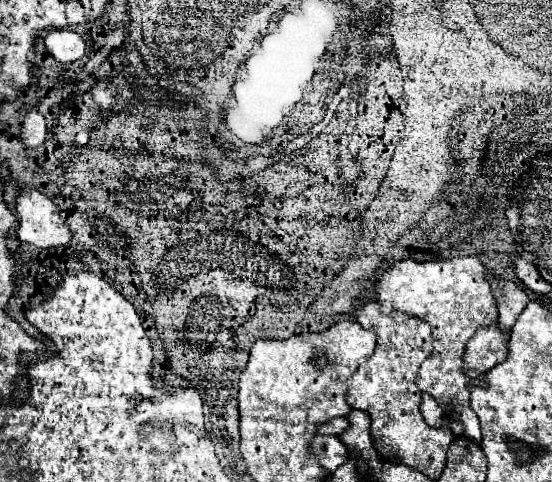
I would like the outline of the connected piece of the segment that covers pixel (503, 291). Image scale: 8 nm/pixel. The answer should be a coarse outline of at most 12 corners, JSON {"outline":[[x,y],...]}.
{"outline":[[487,272],[499,300],[499,330],[509,338],[531,300],[515,282]]}

